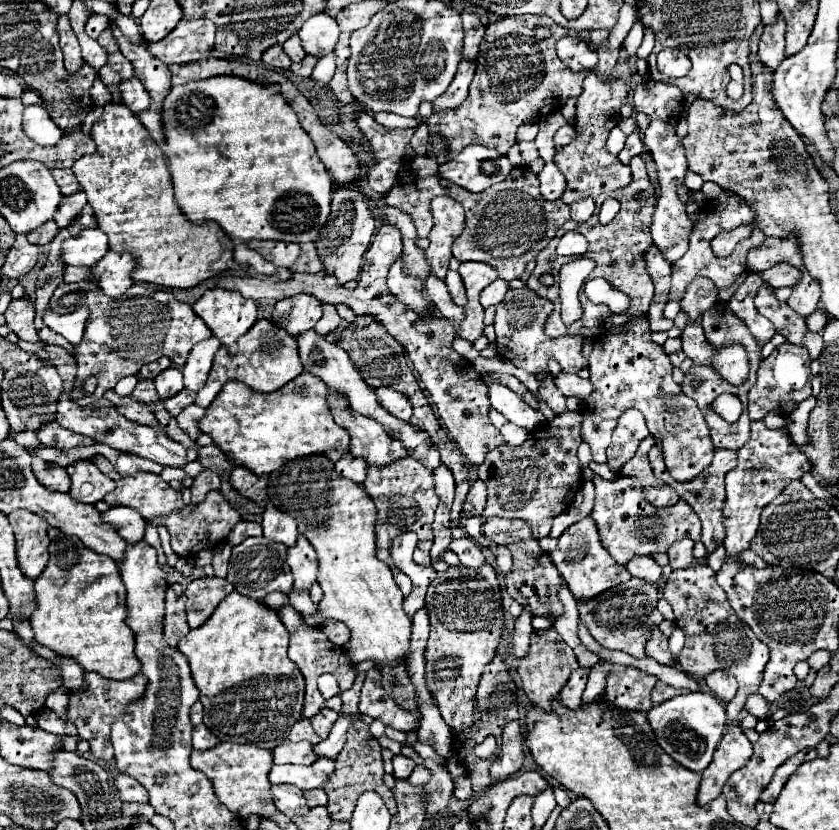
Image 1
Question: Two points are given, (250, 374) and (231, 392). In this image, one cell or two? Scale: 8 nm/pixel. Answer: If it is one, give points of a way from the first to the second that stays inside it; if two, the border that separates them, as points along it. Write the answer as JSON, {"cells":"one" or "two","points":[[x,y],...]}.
{"cells":"two","points":[[208,407],[214,402],[216,395],[220,393],[222,387],[230,381],[246,383],[248,387],[251,387],[258,393],[271,393]]}

